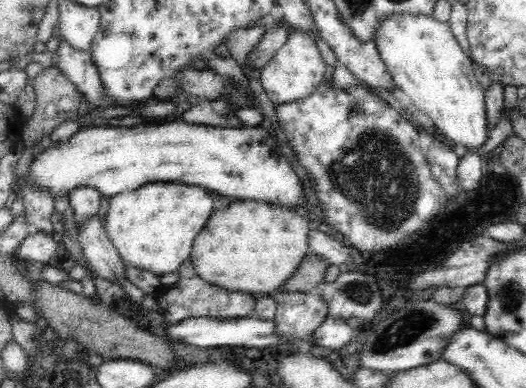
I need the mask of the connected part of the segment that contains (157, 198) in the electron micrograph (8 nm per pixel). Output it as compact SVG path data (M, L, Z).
M157 181L141 185L132 191L126 190L110 198L108 212L102 223L107 237L124 262L128 262L133 268L148 270L160 277L178 271L182 263L189 259L194 239L206 226L213 211L213 199L205 188Z

